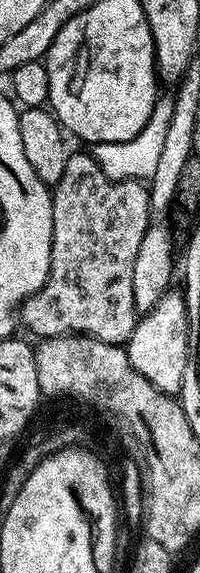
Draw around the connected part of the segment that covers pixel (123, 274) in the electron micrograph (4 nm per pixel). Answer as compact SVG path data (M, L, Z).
M69 153L66 160L66 172L62 172L62 180L51 187L52 196L52 251L50 252L50 272L48 279L42 289L34 296L27 298L24 305L18 311L19 321L32 334L37 334L37 339L45 338L61 338L64 334L86 334L91 337L110 342L113 344L127 343L128 337L134 332L138 315L136 305L134 304L134 260L138 257L138 248L142 248L142 240L146 236L148 227L153 221L151 210L151 196L149 187L140 180L129 180L126 182L116 182L112 178L108 178L96 159L89 153L76 154Z

